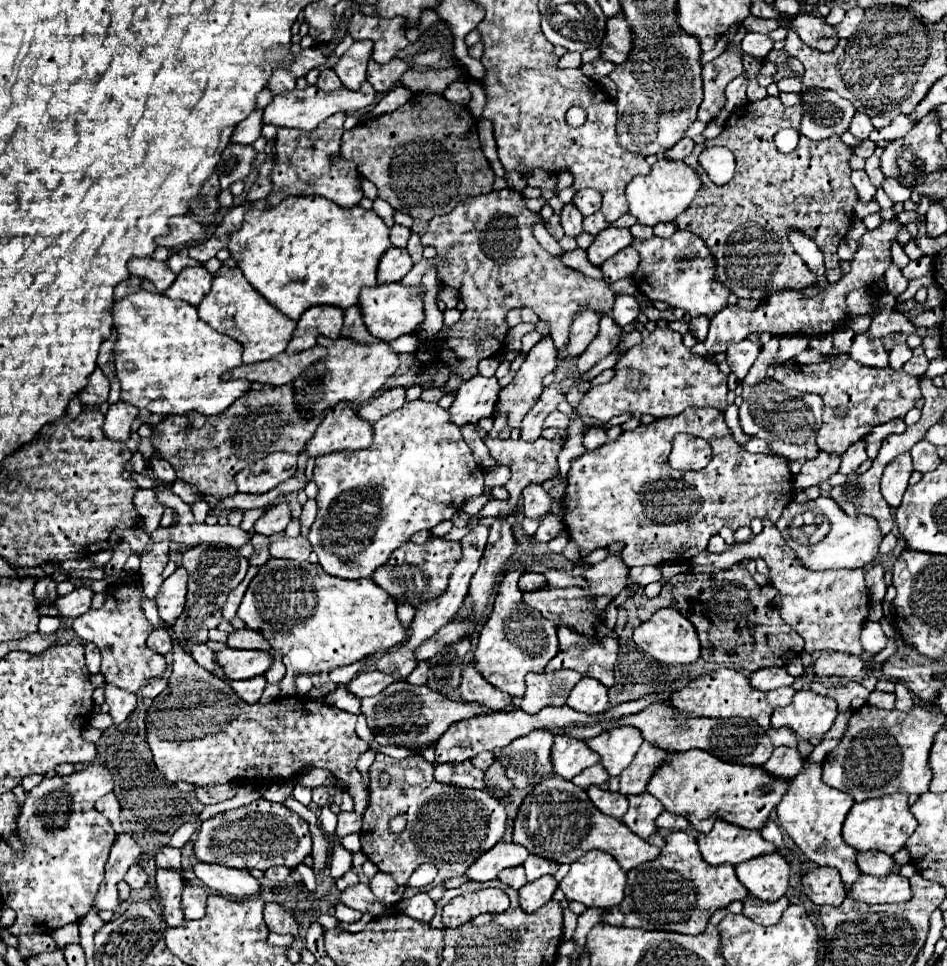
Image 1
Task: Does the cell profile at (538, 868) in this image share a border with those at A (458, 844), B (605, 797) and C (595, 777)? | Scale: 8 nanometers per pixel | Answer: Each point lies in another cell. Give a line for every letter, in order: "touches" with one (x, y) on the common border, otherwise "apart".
A: apart
B: apart
C: apart

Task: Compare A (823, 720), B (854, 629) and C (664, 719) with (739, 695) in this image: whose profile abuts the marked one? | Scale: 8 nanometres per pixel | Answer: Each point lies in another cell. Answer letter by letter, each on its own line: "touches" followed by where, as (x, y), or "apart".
A: touches (781, 706)
B: apart
C: touches (718, 717)

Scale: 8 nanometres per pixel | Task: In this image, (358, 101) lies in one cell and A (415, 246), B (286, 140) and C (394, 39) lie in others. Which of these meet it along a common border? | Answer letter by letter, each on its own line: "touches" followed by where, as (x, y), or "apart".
A: apart
B: touches (319, 123)
C: apart

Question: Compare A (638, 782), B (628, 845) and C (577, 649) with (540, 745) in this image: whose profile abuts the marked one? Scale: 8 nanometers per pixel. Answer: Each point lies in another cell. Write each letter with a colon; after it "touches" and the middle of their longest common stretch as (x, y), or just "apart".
A: apart
B: touches (543, 779)
C: apart

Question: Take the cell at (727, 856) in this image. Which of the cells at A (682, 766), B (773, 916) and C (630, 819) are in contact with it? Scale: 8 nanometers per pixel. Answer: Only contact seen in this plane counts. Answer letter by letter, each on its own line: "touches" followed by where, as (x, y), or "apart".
A: touches (732, 823)
B: apart
C: apart

